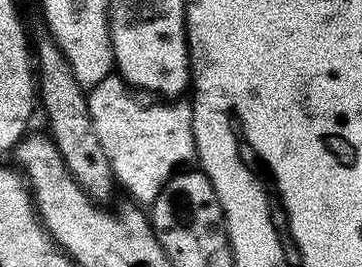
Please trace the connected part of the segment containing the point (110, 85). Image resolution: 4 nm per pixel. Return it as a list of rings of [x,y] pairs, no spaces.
[[[116,74],[103,78],[95,87],[88,89],[89,113],[95,126],[95,134],[99,134],[99,146],[103,146],[103,154],[107,154],[107,162],[111,162],[114,181],[121,184],[134,196],[141,206],[152,205],[159,190],[188,160],[194,159],[197,143],[193,137],[193,105],[188,99],[177,98],[172,102],[153,102],[144,104],[140,95],[134,94],[129,85]]]

